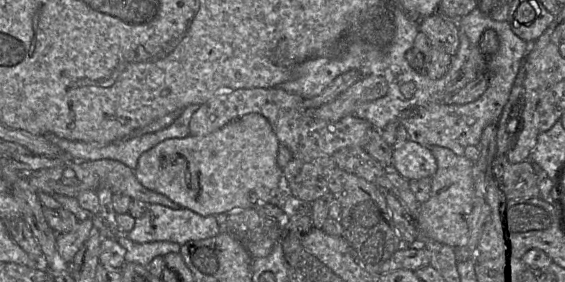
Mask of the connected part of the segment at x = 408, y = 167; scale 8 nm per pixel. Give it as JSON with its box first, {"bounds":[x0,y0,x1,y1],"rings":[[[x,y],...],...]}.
{"bounds":[392,138,437,183],"rings":[[[408,138],[404,143],[392,149],[392,169],[409,183],[434,176],[437,162],[428,147]]]}

